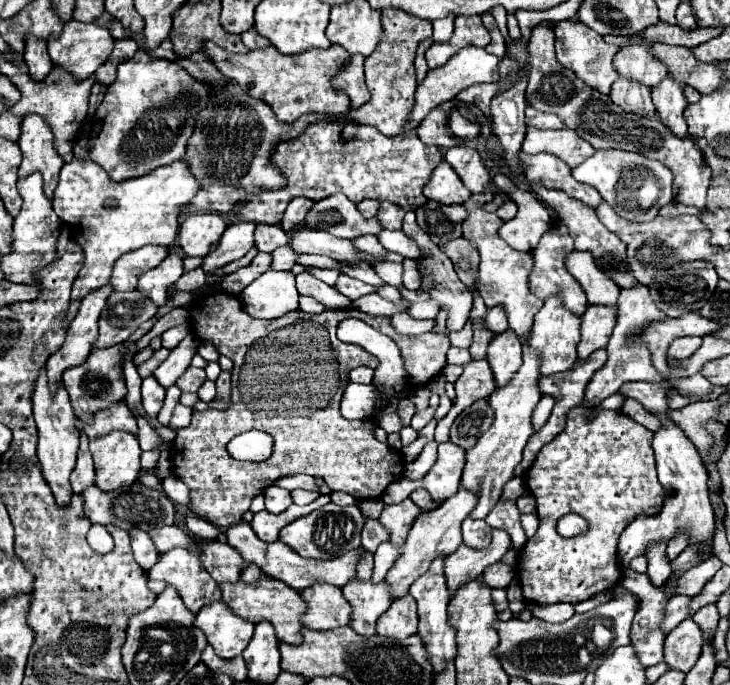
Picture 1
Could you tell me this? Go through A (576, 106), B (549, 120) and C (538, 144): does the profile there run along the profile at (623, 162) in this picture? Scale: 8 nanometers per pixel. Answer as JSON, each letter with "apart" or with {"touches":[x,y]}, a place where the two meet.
{"A":{"touches":[636,152]},"B":"apart","C":{"touches":[584,159]}}

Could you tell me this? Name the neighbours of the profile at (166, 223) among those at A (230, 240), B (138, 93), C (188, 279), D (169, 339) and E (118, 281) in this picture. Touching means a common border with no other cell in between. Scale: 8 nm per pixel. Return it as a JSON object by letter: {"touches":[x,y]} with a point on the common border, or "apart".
{"A":"apart","B":{"touches":[132,177]},"C":"apart","D":"apart","E":{"touches":[134,249]}}

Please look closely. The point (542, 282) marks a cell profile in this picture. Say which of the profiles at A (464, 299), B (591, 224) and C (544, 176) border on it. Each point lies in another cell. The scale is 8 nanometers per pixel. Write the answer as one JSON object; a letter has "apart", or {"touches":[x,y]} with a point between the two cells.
{"A":"apart","B":{"touches":[568,232]},"C":"apart"}

